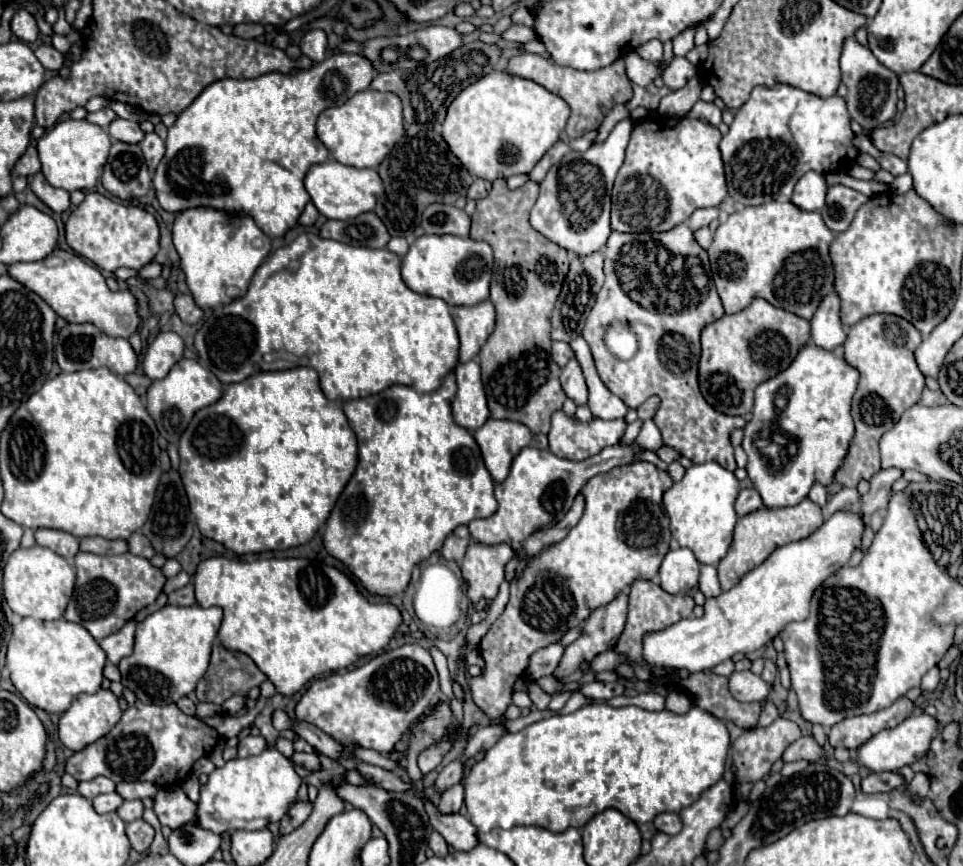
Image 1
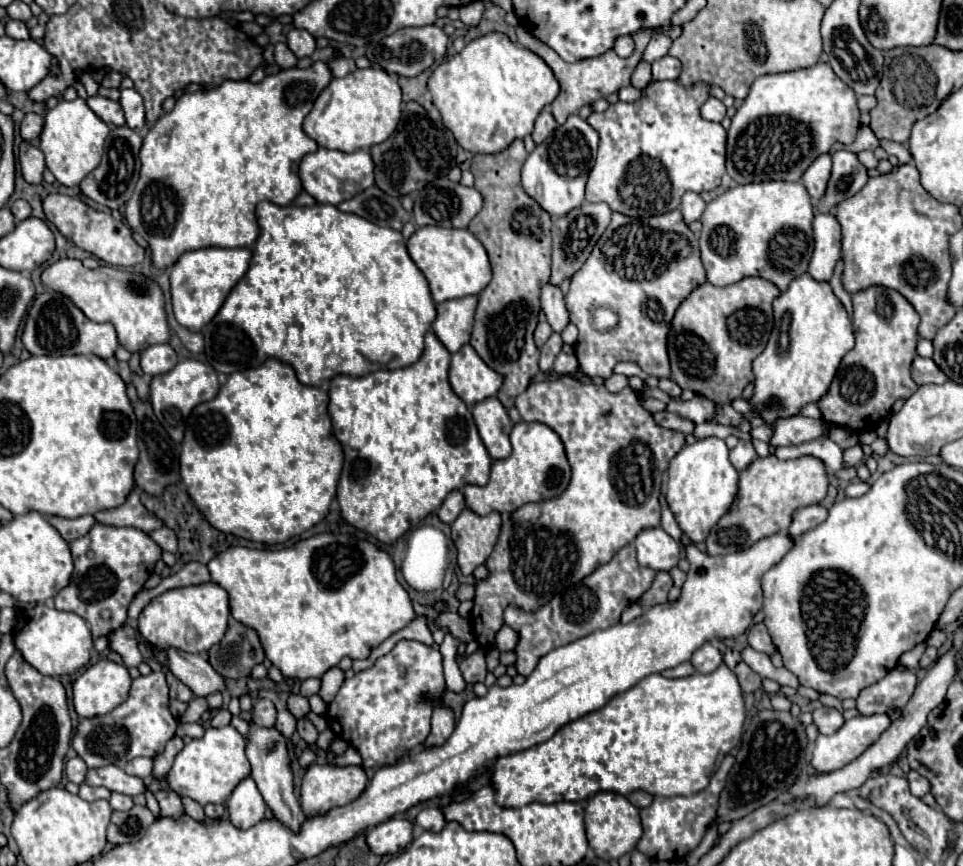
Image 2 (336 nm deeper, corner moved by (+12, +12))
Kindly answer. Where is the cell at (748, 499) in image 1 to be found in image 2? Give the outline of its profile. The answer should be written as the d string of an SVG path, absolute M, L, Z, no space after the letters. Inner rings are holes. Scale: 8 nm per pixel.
M739 441L739 445L735 449L731 449L729 453L729 459L731 459L731 465L737 469L737 471L743 471L749 467L749 463L753 463L757 459L757 453L753 449L753 443L751 441Z

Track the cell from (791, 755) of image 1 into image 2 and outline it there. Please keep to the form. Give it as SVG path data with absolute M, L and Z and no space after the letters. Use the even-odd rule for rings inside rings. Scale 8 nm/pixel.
M821 707L821 709L815 709L813 711L813 723L815 727L819 729L821 735L831 735L835 733L841 725L843 725L843 715L835 709L829 709L829 707Z

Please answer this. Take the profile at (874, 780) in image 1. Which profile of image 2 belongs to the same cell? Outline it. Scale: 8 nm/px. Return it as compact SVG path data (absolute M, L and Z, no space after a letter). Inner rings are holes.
M913 769L907 773L907 781L909 781L911 793L913 793L915 797L923 797L923 795L929 791L929 781L927 781L923 775L919 775L917 771L913 771Z

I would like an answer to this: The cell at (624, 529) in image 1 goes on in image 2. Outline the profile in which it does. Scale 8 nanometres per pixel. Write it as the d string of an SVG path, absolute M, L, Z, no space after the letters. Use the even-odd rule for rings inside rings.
M563 377L559 381L531 383L527 391L517 397L515 407L519 409L523 421L539 421L561 437L573 475L569 487L559 497L541 503L527 503L513 511L503 523L499 541L485 563L491 575L475 583L475 607L469 621L473 633L477 635L479 649L459 663L459 669L467 683L485 681L485 649L495 643L497 631L505 625L503 611L509 605L517 605L517 609L527 613L541 609L541 605L547 605L555 593L565 591L573 583L593 573L593 569L599 565L609 563L615 553L621 547L633 543L633 539L643 529L659 525L661 509L657 499L661 493L661 471L667 469L671 457L675 457L677 451L685 445L683 433L669 431L653 423L651 413L641 407L639 397L631 387L623 389L621 393L609 393L603 385L583 385L577 379ZM633 443L645 445L651 453L621 453Z

